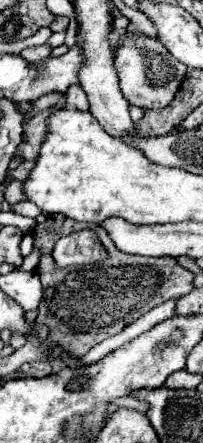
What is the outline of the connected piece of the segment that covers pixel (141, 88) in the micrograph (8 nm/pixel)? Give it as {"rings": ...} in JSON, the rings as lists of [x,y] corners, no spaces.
{"rings":[[[138,31],[136,35],[128,35],[128,39],[124,39],[124,43],[116,49],[116,69],[124,97],[128,99],[128,103],[140,105],[142,109],[166,107],[180,89],[180,81],[184,81],[184,73],[186,73],[184,63],[172,59],[172,55],[168,55],[160,39],[148,37]]]}

